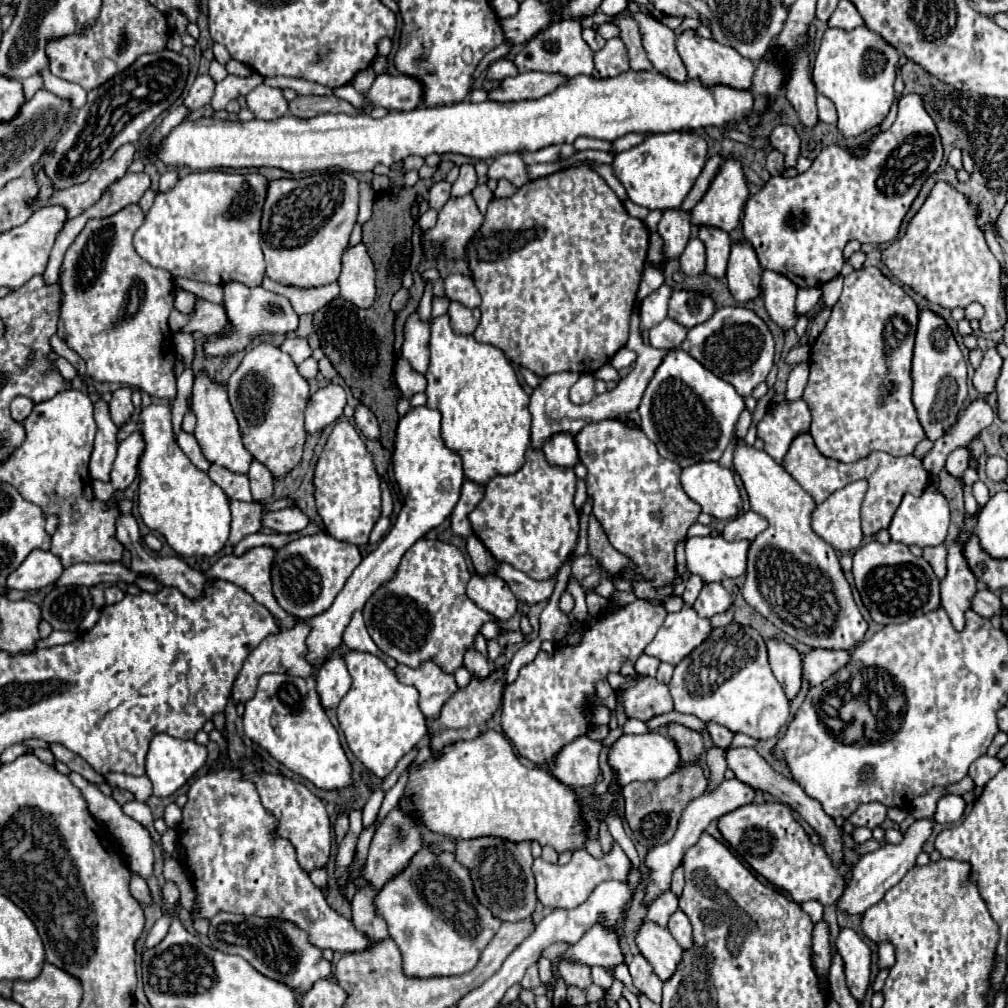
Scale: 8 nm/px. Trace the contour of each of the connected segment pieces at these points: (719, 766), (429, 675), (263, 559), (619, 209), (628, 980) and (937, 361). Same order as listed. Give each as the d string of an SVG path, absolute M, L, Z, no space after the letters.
M708 749L706 751L706 763L708 763L708 769L710 769L710 777L708 777L708 793L716 791L718 785L724 781L724 771L726 771L726 751L724 749Z
M432 659L424 661L416 669L398 663L394 673L400 683L414 685L420 691L420 709L426 717L436 717L452 691L456 691L454 675L446 673Z
M270 545L254 547L254 549L246 551L244 555L234 555L234 553L232 553L232 555L224 555L224 557L220 557L220 559L206 571L206 575L212 577L212 579L224 579L224 581L230 581L230 583L240 585L240 587L246 589L260 605L264 605L264 607L280 621L280 625L282 625L284 629L290 629L290 627L294 627L296 619L294 619L294 615L290 615L288 611L284 611L284 609L278 605L278 601L276 601L276 597L274 597L274 593L272 593L270 569L272 569L274 555L276 555L276 549L270 547Z
M578 165L578 167L568 167L560 169L548 177L540 177L534 181L528 181L522 185L512 197L506 199L494 199L488 205L488 211L484 215L482 227L476 231L476 235L470 239L466 257L468 257L468 267L472 273L472 279L482 295L481 318L474 337L478 343L490 343L498 349L504 351L504 355L522 367L528 367L540 377L560 373L560 371L574 371L574 373L596 373L600 367L610 363L610 359L626 345L628 335L630 335L630 317L632 317L632 307L636 301L638 285L642 279L642 269L646 261L646 251L650 243L650 231L644 225L644 221L630 217L624 203L616 197L616 193L610 189L610 185L590 167L590 165Z
M618 965L616 969L612 969L612 977L614 977L614 979L620 979L622 983L626 983L626 987L628 987L634 995L638 995L638 991L632 987L632 977L630 977L626 965Z
M920 309L916 345L914 345L914 361L912 361L912 401L918 411L918 419L926 431L930 441L940 439L946 429L956 421L958 411L964 407L966 399L966 361L954 339L948 323L930 309Z

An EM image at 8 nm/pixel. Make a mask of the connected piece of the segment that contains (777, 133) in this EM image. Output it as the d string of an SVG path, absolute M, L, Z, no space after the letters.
M778 125L770 133L770 141L772 141L772 147L784 155L782 167L784 169L796 167L796 161L800 157L800 137L798 137L798 133L788 125Z

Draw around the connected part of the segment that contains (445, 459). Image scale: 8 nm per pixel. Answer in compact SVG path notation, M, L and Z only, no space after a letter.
M414 407L408 411L406 417L400 419L396 431L396 443L394 443L394 477L404 495L404 507L394 527L384 535L382 543L372 553L368 553L362 559L362 563L354 569L344 589L334 599L332 607L322 615L302 621L310 627L310 635L306 639L308 645L306 661L312 667L322 665L330 657L330 653L342 645L342 633L350 623L352 613L356 609L362 609L366 601L380 587L384 587L388 581L394 579L402 555L420 537L424 537L430 529L438 527L454 511L464 483L464 469L462 469L462 457L454 449L448 449L444 445L440 433L440 411L430 407Z

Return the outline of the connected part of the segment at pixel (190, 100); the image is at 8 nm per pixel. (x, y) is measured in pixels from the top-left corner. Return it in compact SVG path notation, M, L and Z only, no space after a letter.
M200 75L200 77L194 81L194 85L190 87L188 97L184 99L184 107L192 113L192 111L200 109L202 105L208 105L210 99L212 99L212 95L214 95L214 85L216 85L216 83L212 81L212 77Z

